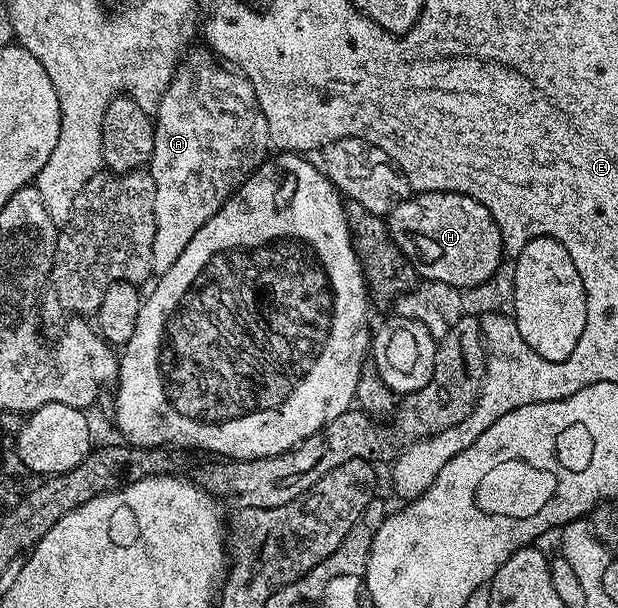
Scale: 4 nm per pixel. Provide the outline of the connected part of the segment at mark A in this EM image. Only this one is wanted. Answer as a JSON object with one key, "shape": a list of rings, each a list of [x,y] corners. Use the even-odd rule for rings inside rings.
{"shape":[[[191,50],[190,60],[188,55],[185,61],[179,62],[153,116],[154,148],[148,170],[156,185],[156,237],[152,241],[152,271],[158,277],[176,265],[180,253],[188,249],[188,241],[200,233],[203,225],[226,204],[235,189],[261,163],[266,162],[272,151],[270,126],[258,107],[250,82],[237,70],[215,62],[209,50],[201,50]]]}

